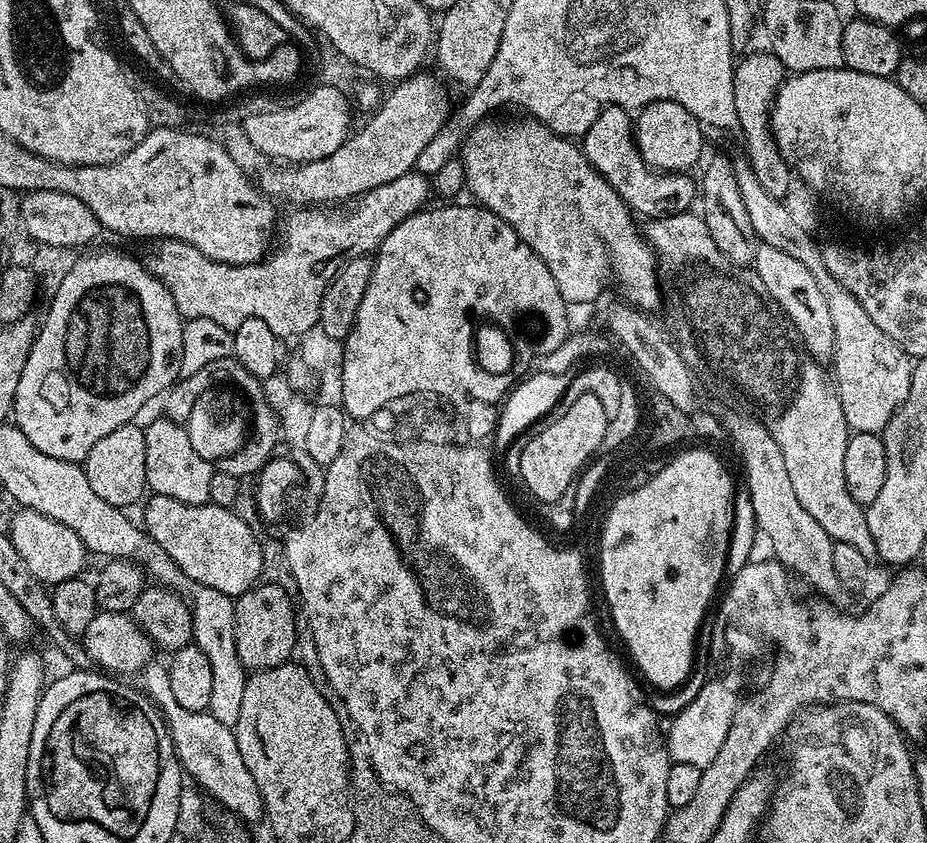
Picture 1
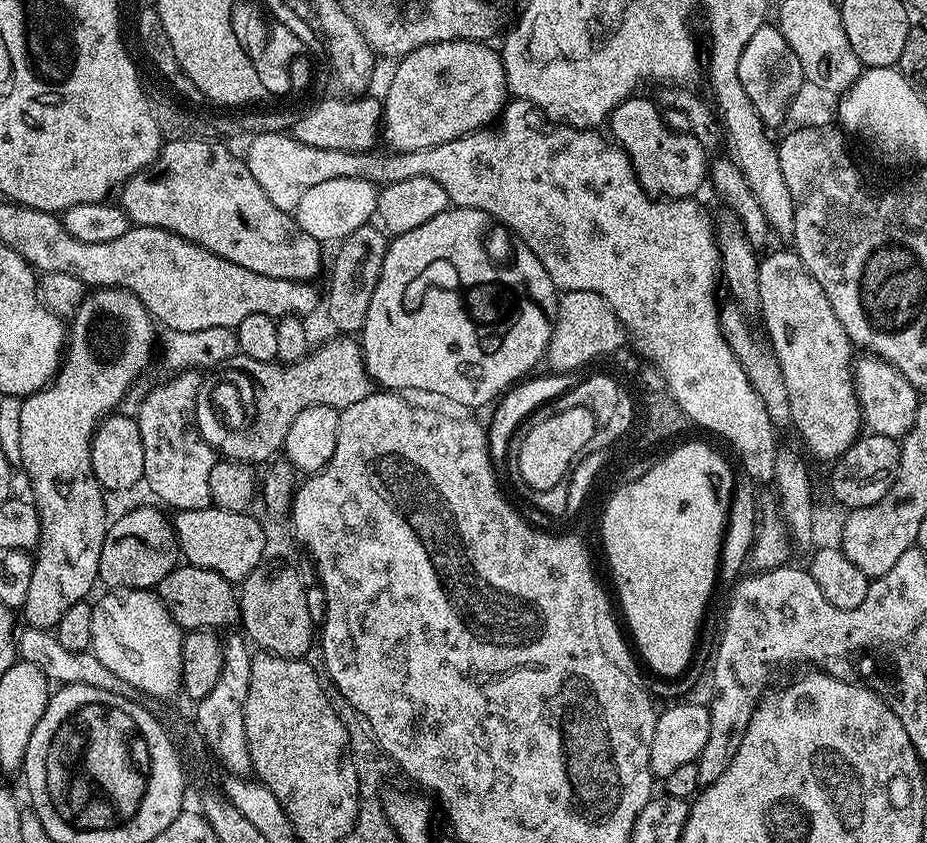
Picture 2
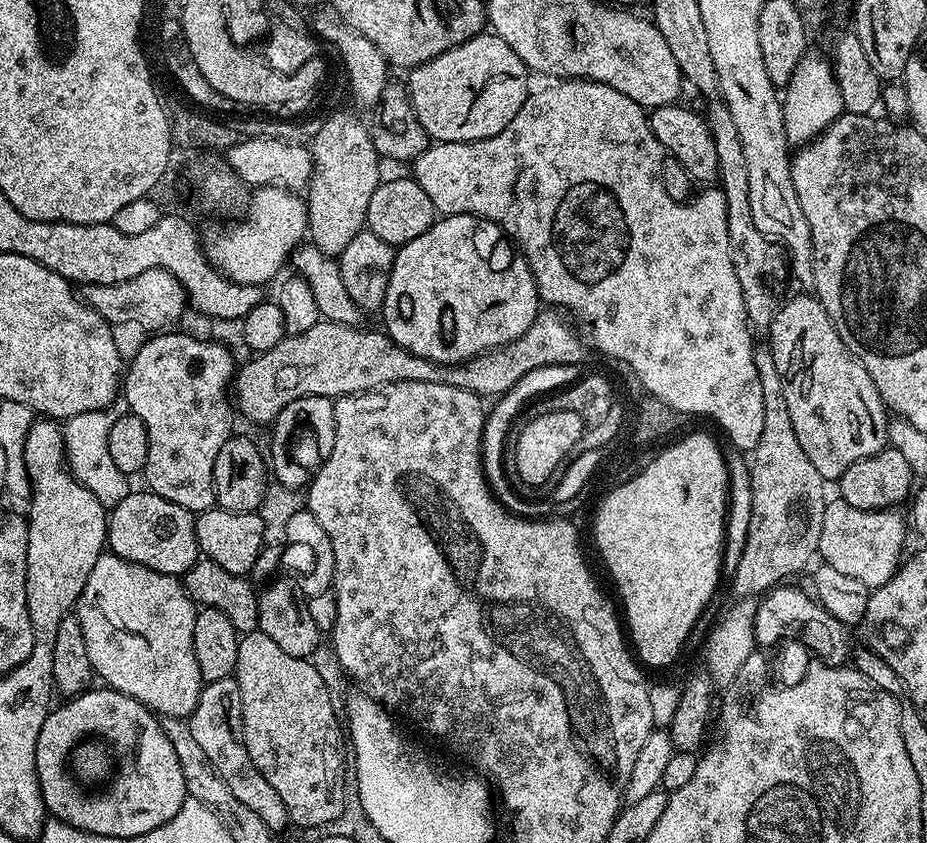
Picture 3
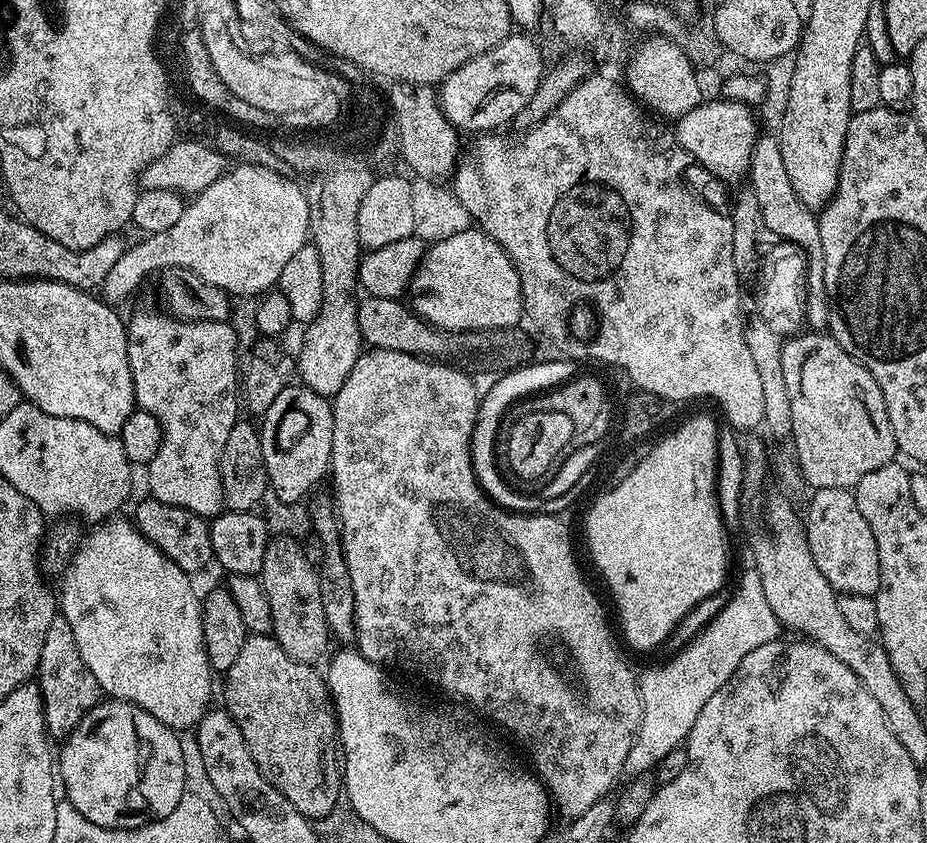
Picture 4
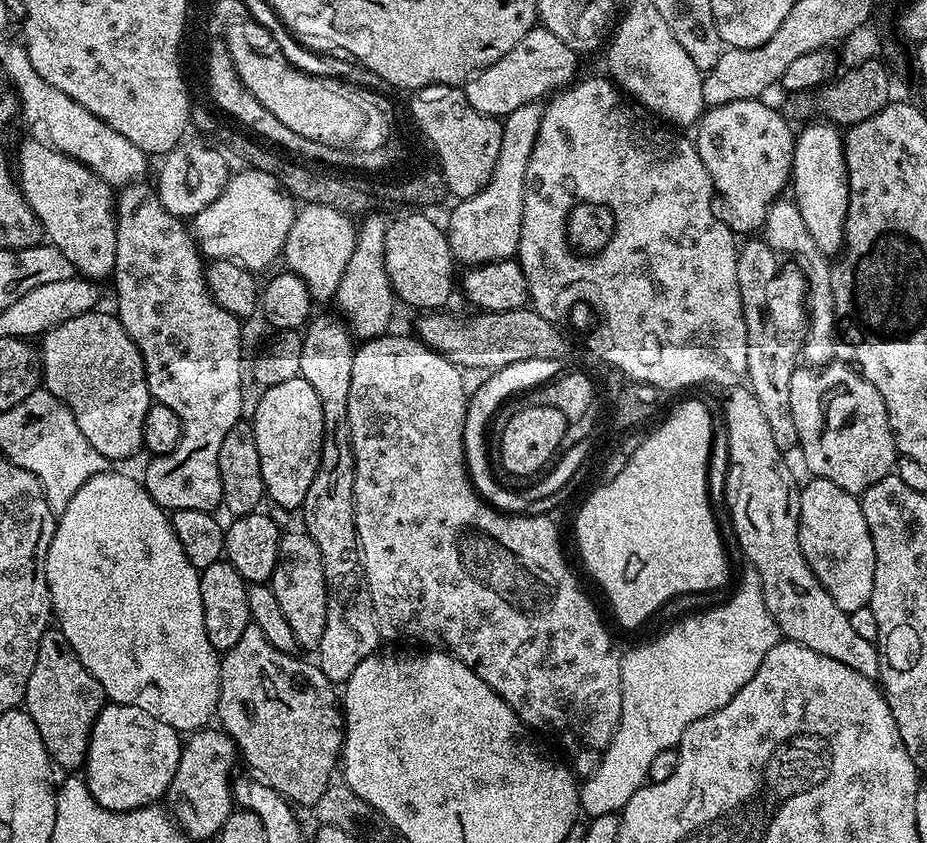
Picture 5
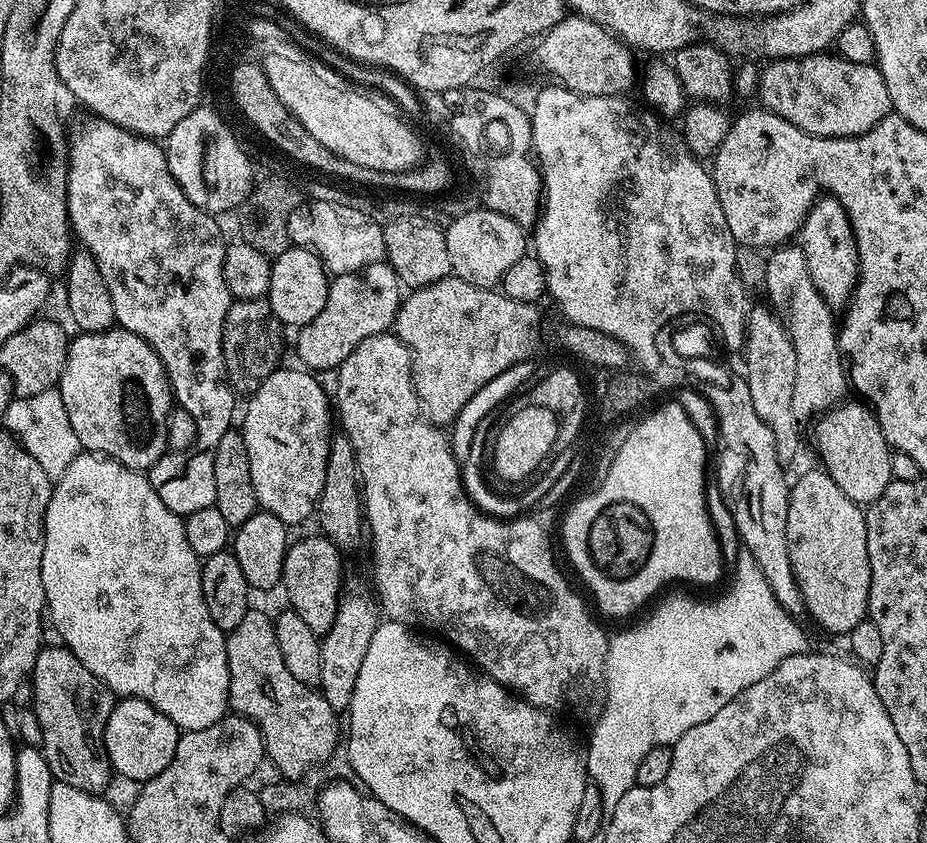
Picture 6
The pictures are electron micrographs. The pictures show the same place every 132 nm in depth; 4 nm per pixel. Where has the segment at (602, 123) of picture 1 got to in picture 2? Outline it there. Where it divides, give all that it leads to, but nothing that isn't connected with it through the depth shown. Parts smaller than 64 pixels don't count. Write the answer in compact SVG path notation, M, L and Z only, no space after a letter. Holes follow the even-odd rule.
M640 95L629 96L618 107L612 109L612 113L608 115L606 128L609 128L607 131L610 133L611 139L619 144L630 158L634 174L649 196L669 200L686 200L695 197L696 191L703 184L705 187L710 176L709 153L702 146L702 142L698 142L698 138L692 135L691 131L676 132L673 128L669 128L667 122L664 121L657 101L655 99L652 99L653 101L647 100L646 97Z

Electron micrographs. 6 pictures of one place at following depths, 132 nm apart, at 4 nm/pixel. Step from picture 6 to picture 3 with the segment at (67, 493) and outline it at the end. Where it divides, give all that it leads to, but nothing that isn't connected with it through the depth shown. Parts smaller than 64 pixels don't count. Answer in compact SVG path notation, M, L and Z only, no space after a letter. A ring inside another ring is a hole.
M105 554L94 562L74 614L80 619L92 671L107 687L143 704L157 717L191 716L202 681L194 658L194 618L198 611L177 577Z

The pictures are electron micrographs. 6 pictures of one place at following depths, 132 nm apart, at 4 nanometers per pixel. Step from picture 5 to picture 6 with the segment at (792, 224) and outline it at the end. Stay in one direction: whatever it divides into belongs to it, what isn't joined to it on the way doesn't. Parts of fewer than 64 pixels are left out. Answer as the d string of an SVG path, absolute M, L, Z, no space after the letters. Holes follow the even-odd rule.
M780 246L771 253L768 265L764 268L764 288L768 296L777 304L777 309L784 308L782 319L784 327L788 329L788 337L794 346L794 414L801 422L811 421L835 408L845 399L844 384L846 388L846 360L840 351L838 339L838 320L834 317L834 310L818 294L814 282L810 278L810 270L806 270L806 258L798 246Z

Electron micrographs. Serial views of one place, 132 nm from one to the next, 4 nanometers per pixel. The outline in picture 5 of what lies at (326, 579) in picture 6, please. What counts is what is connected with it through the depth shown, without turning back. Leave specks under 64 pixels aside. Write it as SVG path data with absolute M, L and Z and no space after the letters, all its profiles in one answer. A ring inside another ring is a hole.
M303 530L285 531L280 538L280 560L272 575L274 598L282 605L282 614L286 622L290 622L290 630L294 630L297 645L301 649L319 649L322 642L322 630L326 630L326 578L322 570L322 558L314 538L310 538Z

